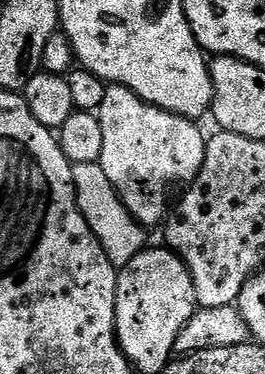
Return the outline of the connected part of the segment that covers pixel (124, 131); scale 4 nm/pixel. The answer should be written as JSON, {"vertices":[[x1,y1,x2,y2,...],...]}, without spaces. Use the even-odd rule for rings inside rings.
{"vertices":[[118,86,108,87,107,97,105,102,101,102,97,115,101,122,101,134,105,134,98,164,107,169,109,182,115,185,115,192,140,224,162,225,173,204,171,184,190,185,201,170,205,135,201,129,195,128,199,127,196,121,184,120,172,112,162,112,157,106,146,104,140,96,133,94,133,90]]}

